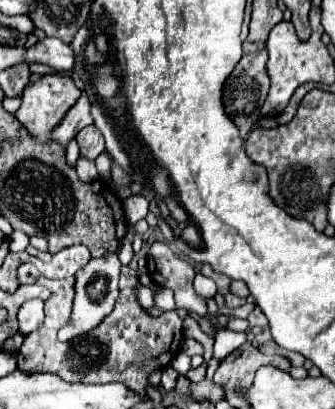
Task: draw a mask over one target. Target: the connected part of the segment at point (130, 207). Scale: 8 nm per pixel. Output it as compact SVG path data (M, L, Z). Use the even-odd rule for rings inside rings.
M133 195L123 201L123 211L129 223L137 223L139 219L145 219L149 211L149 201L143 195Z

